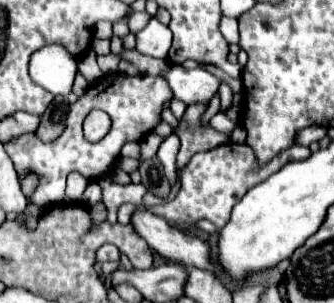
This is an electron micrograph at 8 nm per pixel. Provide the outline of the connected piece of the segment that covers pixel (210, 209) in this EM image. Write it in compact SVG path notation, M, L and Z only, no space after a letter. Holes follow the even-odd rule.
M225 143L215 149L197 153L193 155L187 167L181 169L181 187L177 196L172 201L163 205L147 206L143 204L125 203L119 207L119 223L131 223L131 217L135 211L147 209L159 217L165 217L167 221L174 225L194 225L197 221L207 219L211 221L217 229L227 225L233 207L241 201L241 198L259 181L265 181L271 177L275 171L279 171L285 163L289 161L301 161L307 159L311 153L307 147L301 145L291 145L289 149L281 151L275 155L269 163L257 163L255 153L249 151L251 147L239 145L239 143ZM195 169L195 171L193 171Z

